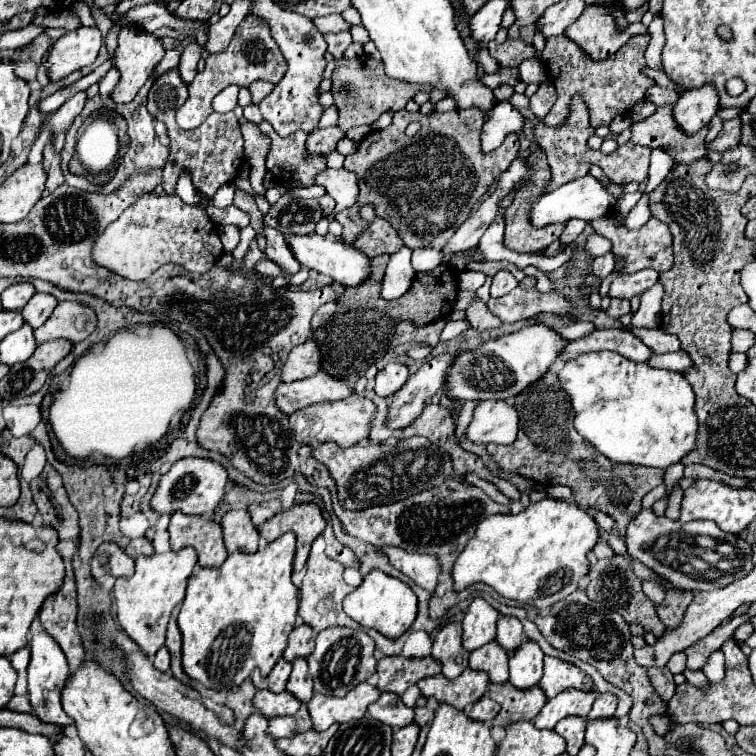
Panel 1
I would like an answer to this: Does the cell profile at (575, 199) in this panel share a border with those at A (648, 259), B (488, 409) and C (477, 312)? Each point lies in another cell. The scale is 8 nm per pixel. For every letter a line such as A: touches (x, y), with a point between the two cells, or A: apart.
A: touches (601, 217)
B: apart
C: apart

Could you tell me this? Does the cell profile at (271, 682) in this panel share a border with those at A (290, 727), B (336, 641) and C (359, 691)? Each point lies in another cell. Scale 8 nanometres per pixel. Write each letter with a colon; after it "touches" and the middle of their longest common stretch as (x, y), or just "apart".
A: apart
B: apart
C: apart

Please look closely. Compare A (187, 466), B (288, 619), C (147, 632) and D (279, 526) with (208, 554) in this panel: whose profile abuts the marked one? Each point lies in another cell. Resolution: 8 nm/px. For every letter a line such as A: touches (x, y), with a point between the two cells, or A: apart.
A: touches (191, 513)
B: touches (216, 566)
C: touches (192, 549)
D: apart

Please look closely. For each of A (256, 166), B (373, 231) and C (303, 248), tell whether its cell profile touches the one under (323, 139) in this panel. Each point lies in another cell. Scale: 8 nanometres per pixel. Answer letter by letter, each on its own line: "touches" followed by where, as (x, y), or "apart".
A: apart
B: apart
C: apart

